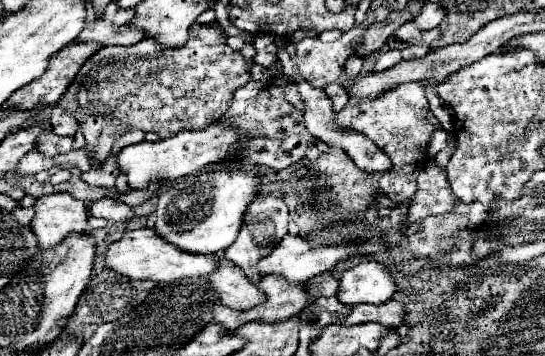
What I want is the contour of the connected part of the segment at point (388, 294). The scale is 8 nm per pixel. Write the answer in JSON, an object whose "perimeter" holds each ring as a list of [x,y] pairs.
{"perimeter":[[[364,260],[358,266],[346,270],[340,280],[338,300],[342,304],[386,304],[398,292],[398,284],[392,280],[388,268],[380,262]]]}

